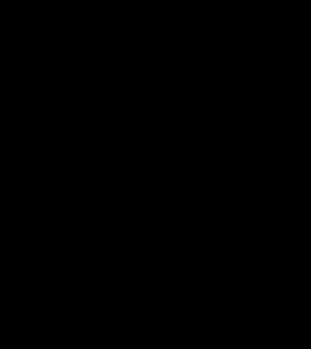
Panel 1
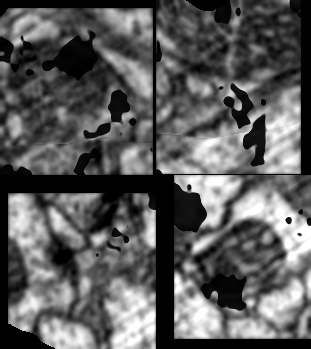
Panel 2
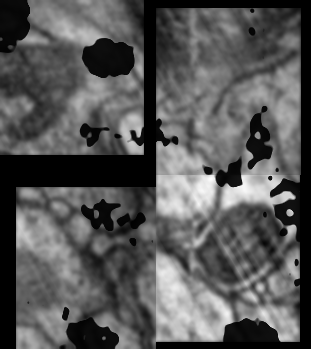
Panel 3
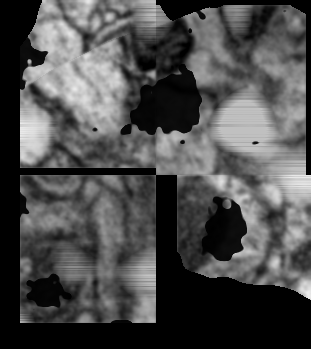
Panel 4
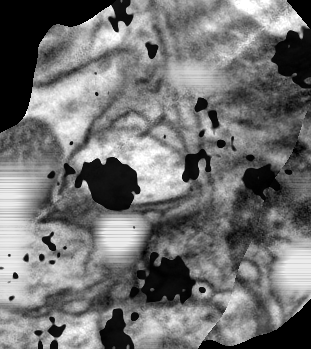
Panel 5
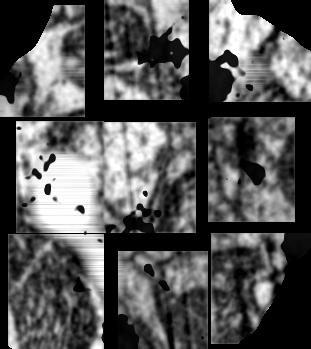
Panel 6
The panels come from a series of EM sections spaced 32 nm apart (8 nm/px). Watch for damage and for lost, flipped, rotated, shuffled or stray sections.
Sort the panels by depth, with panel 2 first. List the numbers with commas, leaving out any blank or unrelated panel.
2, 6, 4, 3, 5

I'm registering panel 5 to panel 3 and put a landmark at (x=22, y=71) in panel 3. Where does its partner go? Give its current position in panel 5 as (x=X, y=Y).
(x=305, y=198)

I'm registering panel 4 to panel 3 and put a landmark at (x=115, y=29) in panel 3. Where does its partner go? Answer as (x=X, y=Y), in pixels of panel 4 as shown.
(x=133, y=223)

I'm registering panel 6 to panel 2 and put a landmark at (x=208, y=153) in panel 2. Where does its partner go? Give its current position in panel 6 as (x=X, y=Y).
(x=90, y=158)

